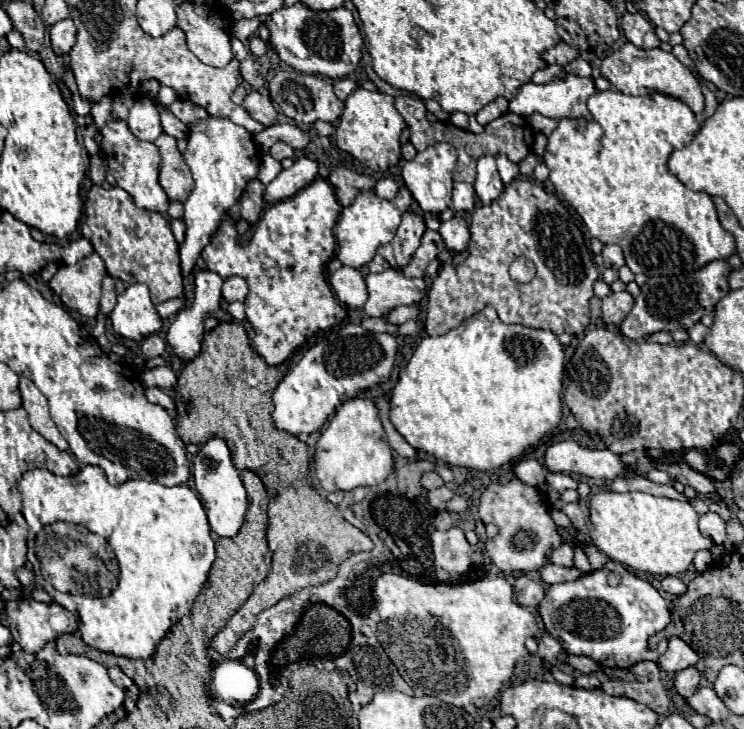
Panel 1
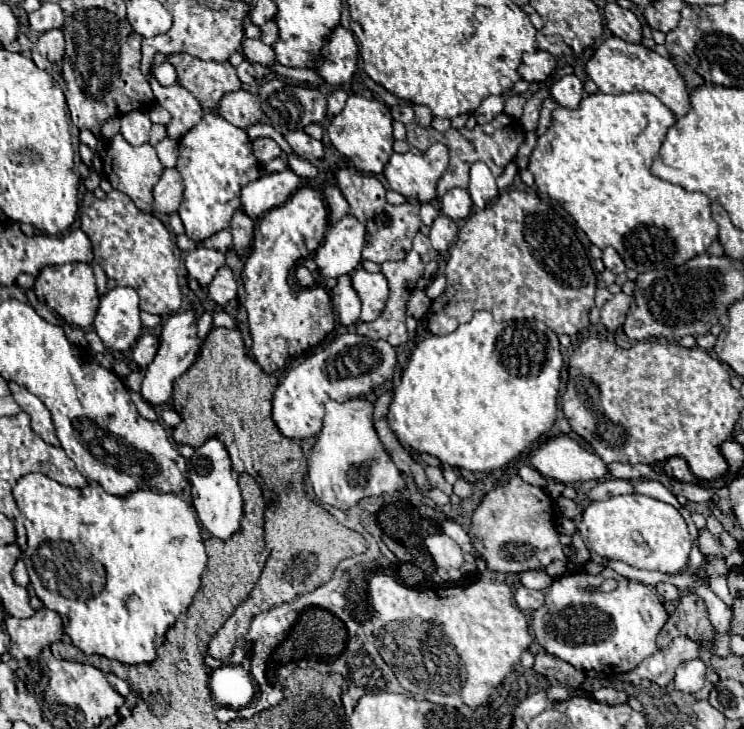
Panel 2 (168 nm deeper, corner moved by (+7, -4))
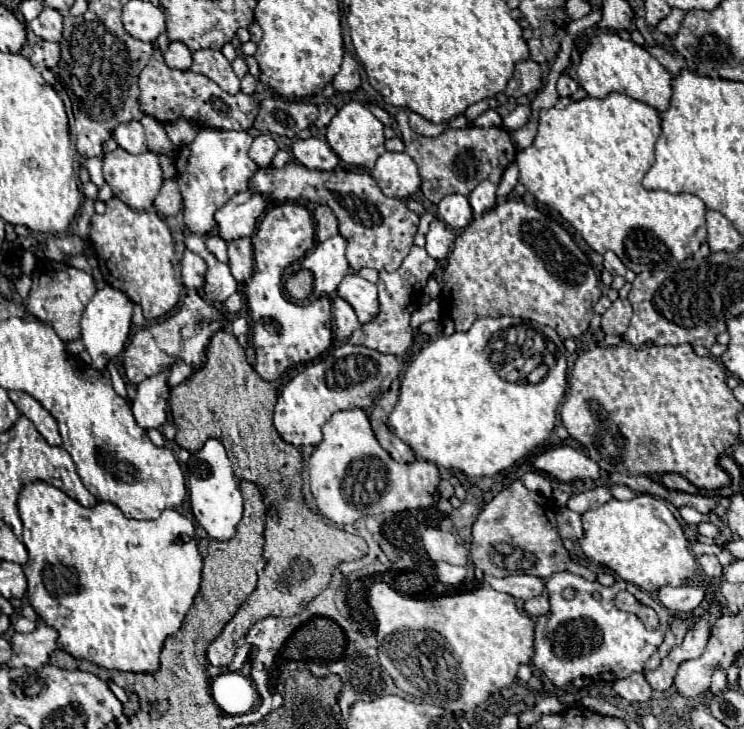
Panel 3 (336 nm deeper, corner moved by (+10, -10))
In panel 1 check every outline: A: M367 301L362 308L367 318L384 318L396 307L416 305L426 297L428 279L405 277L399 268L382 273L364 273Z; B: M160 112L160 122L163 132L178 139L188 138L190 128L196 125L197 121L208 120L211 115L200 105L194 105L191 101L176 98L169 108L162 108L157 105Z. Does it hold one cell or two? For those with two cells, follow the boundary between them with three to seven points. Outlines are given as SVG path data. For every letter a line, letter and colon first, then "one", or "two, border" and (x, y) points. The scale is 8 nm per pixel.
A: one
B: two, border (169, 108), (178, 119), (189, 128)

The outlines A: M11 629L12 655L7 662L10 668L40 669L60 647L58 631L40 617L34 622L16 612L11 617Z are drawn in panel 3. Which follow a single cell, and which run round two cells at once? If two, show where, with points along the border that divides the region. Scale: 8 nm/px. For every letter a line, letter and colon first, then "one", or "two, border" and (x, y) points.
A: two, border (36, 622), (33, 629), (29, 632), (13, 632)

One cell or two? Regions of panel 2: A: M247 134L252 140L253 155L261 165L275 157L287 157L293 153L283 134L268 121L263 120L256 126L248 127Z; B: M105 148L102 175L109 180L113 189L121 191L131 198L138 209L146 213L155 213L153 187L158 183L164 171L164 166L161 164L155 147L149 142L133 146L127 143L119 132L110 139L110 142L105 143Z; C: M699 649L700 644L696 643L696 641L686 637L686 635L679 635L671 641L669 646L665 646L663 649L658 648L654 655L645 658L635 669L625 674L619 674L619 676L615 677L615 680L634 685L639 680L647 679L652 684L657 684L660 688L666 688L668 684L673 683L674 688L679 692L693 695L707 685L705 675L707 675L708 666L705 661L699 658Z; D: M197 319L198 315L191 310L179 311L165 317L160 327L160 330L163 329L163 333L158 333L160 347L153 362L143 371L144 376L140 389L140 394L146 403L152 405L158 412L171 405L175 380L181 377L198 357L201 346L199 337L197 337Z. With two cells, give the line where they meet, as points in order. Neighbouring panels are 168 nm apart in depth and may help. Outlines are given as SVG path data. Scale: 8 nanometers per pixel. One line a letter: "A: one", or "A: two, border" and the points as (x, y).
A: two, border (252, 140), (258, 136), (269, 136), (285, 156)
B: one
C: two, border (698, 658), (684, 660), (676, 668), (674, 677), (671, 680), (672, 682)
D: one

